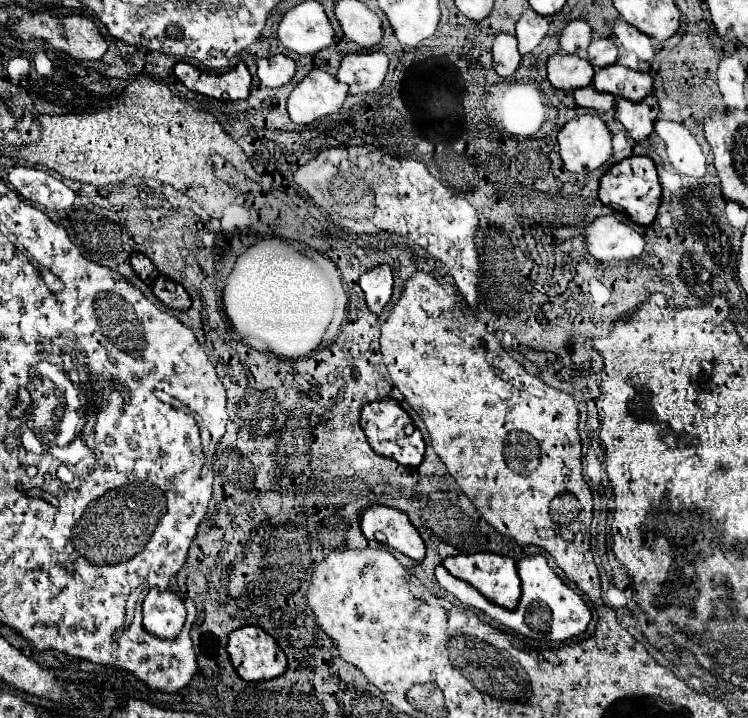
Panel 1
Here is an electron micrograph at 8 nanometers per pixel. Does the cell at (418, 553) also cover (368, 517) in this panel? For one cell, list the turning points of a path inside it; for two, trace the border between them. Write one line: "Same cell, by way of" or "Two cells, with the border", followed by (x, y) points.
Same cell, by way of (397, 518)

